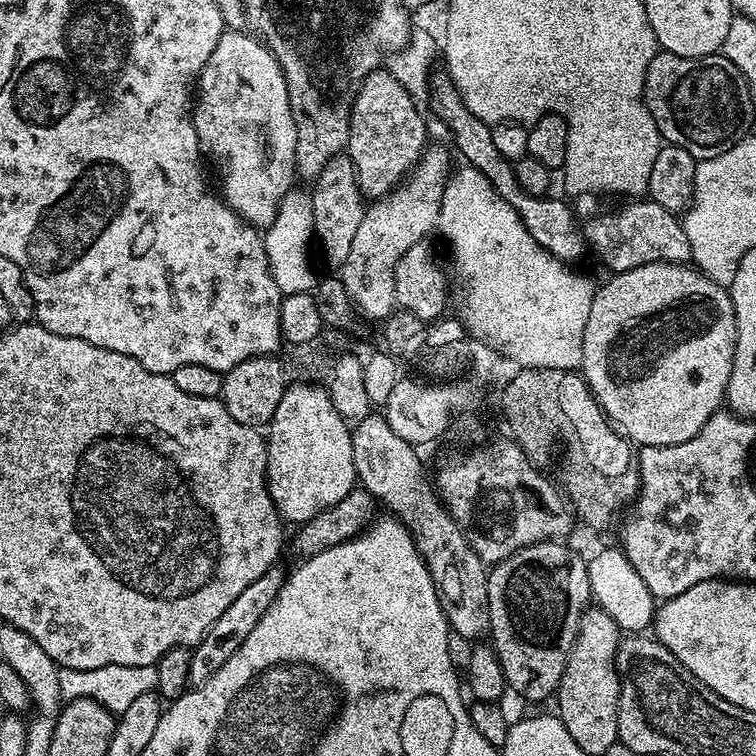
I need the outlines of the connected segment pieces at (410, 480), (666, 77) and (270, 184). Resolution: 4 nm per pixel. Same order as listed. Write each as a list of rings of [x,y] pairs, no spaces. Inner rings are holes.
[[[370,414],[362,418],[352,428],[352,449],[354,450],[354,470],[357,481],[364,491],[369,492],[377,501],[389,504],[397,519],[403,521],[408,531],[412,533],[416,549],[428,568],[430,578],[434,582],[436,592],[440,595],[440,605],[444,617],[448,620],[451,631],[457,632],[471,642],[479,641],[480,635],[490,629],[490,598],[488,597],[489,569],[478,558],[476,551],[468,545],[463,532],[459,531],[452,517],[448,515],[443,503],[434,495],[433,485],[424,477],[424,468],[420,465],[420,456],[417,449],[390,428],[389,422],[383,415]]]
[[[657,51],[646,70],[644,103],[661,137],[669,145],[688,151],[697,162],[712,159],[743,139],[754,115],[747,82],[721,54],[682,58]]]
[[[225,30],[220,35],[214,54],[210,54],[198,77],[192,125],[196,127],[201,153],[212,159],[220,175],[219,191],[224,203],[231,206],[245,224],[251,224],[257,230],[269,229],[279,214],[279,204],[294,188],[296,127],[290,110],[286,78],[267,44],[244,30]]]

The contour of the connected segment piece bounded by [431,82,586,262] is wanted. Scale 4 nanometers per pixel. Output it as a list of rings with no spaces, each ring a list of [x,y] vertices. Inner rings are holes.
[[[445,83],[444,92],[436,96],[436,101],[432,104],[431,115],[435,119],[442,121],[448,127],[448,135],[451,142],[456,143],[456,148],[465,156],[467,163],[475,168],[481,177],[484,176],[492,183],[492,188],[496,191],[495,195],[503,200],[509,209],[512,208],[520,215],[520,220],[524,223],[524,228],[541,244],[549,257],[555,258],[560,262],[576,262],[584,256],[586,252],[586,237],[581,225],[572,221],[572,212],[560,200],[552,200],[551,195],[531,196],[526,194],[518,186],[518,178],[513,161],[502,158],[498,150],[494,147],[492,130],[484,121],[478,119],[462,102],[462,94],[452,83]],[[548,251],[548,252],[546,252]]]

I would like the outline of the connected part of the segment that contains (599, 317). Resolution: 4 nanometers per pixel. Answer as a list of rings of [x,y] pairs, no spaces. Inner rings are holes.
[[[665,260],[650,262],[634,270],[617,272],[607,277],[604,285],[596,288],[596,297],[590,306],[590,318],[586,318],[586,330],[582,338],[582,376],[603,409],[604,415],[633,445],[636,446],[674,446],[686,442],[706,426],[706,422],[716,412],[721,411],[726,400],[730,370],[736,349],[736,319],[734,306],[727,287],[718,285],[703,272],[688,264],[671,264]]]

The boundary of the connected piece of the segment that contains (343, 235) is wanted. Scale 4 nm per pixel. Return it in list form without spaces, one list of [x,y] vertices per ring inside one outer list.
[[[347,154],[330,158],[326,166],[314,178],[316,184],[310,188],[313,206],[313,230],[318,252],[324,255],[329,269],[339,270],[350,254],[350,246],[358,235],[358,226],[362,226],[362,218],[366,207],[366,198],[360,193],[356,181],[356,171],[352,159]]]

